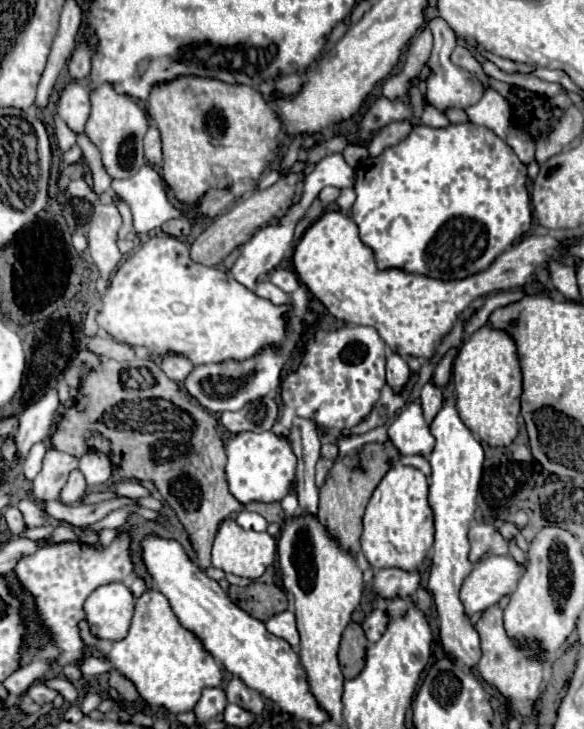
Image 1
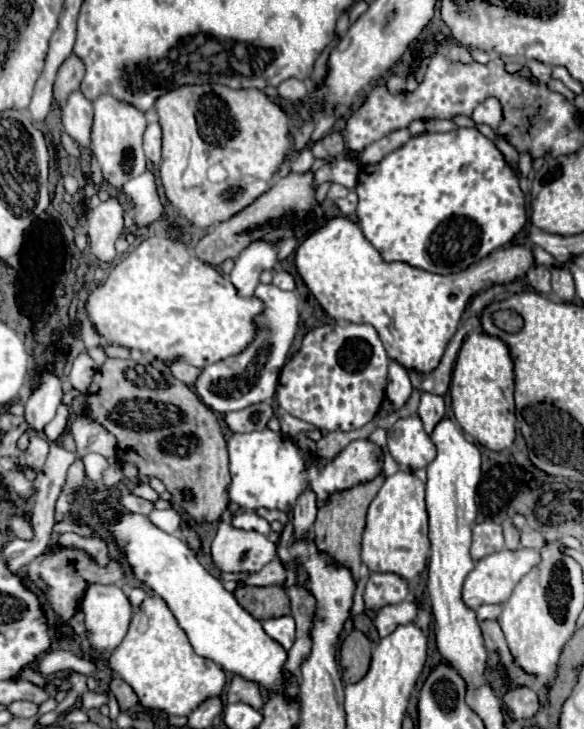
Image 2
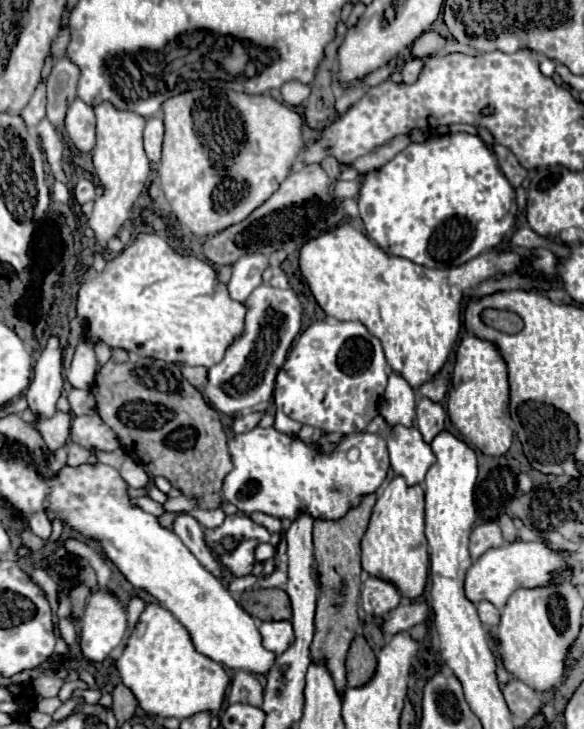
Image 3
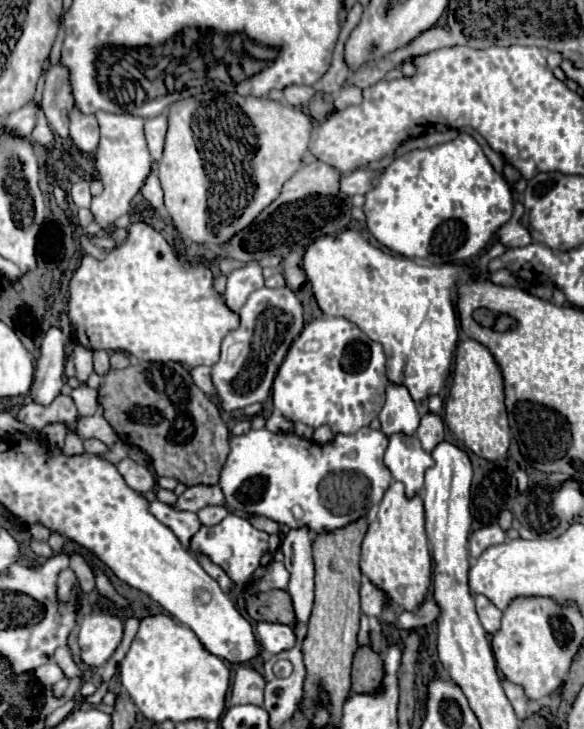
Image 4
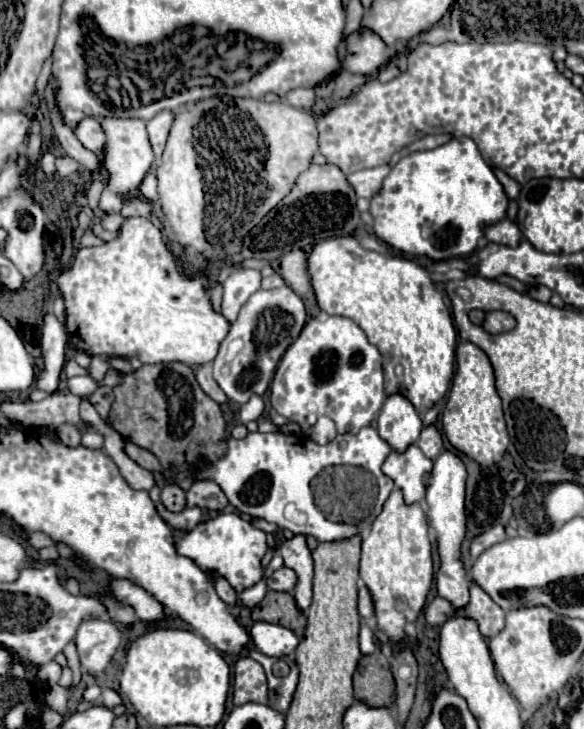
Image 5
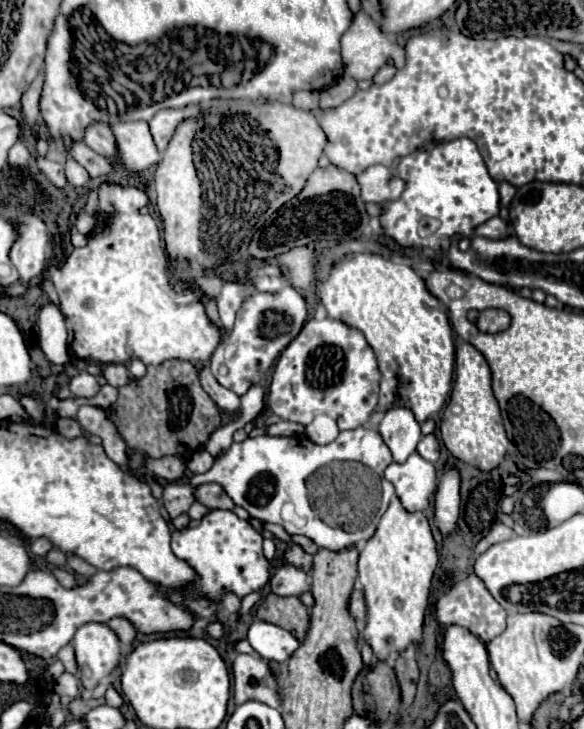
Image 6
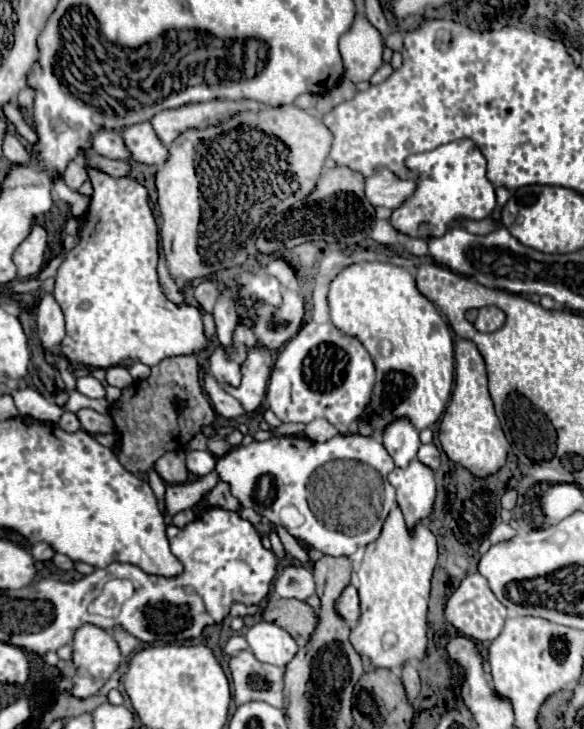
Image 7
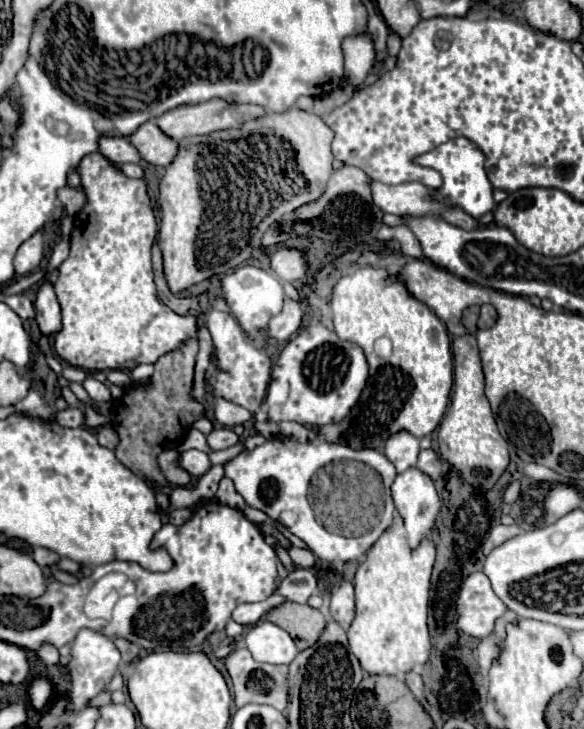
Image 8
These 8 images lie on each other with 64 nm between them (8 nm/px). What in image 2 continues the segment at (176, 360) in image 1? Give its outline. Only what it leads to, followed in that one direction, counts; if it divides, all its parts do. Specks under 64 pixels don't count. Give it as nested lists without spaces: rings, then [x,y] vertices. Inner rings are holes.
[[[174,360],[174,362],[170,362],[168,364],[168,368],[170,368],[170,372],[172,372],[172,376],[176,376],[178,380],[182,380],[184,384],[194,384],[194,380],[196,380],[196,376],[200,374],[200,370],[198,368],[194,368],[194,366],[190,366],[186,360]]]

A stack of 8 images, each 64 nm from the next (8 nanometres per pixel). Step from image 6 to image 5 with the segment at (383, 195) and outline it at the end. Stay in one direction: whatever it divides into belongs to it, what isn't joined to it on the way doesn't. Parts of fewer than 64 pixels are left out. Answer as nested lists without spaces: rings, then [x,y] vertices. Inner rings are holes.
[[[376,166],[376,168],[358,170],[354,174],[348,174],[346,180],[352,186],[352,190],[356,192],[356,196],[372,198],[380,190],[382,180],[388,176],[388,172],[390,172],[390,166]]]

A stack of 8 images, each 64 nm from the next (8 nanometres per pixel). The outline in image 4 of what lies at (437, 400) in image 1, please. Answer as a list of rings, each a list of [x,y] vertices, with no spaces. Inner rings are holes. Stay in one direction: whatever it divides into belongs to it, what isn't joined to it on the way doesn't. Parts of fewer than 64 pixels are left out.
[[[424,410],[420,418],[420,426],[416,430],[416,436],[422,442],[422,448],[426,452],[432,452],[432,448],[444,440],[444,420],[440,414]]]

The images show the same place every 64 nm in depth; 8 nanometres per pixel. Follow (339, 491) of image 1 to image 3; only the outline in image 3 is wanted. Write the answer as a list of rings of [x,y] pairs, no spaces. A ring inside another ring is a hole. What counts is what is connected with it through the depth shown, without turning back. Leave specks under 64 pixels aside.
[[[376,492],[372,496],[362,496],[360,504],[350,508],[340,520],[316,520],[314,522],[314,560],[320,572],[320,596],[316,608],[316,634],[312,642],[312,658],[320,660],[322,656],[328,662],[328,668],[334,676],[336,688],[342,692],[346,688],[346,668],[344,658],[352,638],[358,632],[360,620],[356,614],[358,596],[360,596],[360,538],[366,532],[372,506],[376,502]]]

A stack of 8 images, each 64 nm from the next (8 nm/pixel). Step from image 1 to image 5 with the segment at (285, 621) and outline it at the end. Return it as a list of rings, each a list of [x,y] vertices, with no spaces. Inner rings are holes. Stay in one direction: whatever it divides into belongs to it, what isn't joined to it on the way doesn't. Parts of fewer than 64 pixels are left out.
[[[256,622],[250,630],[250,636],[252,636],[254,646],[262,654],[274,656],[274,658],[290,656],[298,646],[298,636],[280,624]]]

